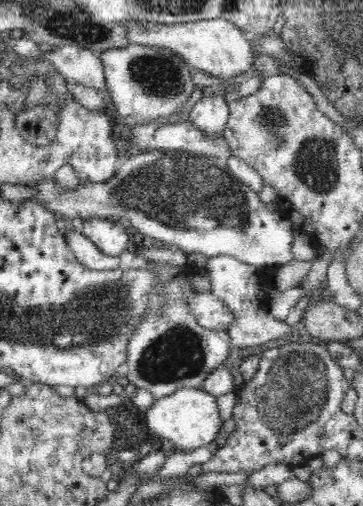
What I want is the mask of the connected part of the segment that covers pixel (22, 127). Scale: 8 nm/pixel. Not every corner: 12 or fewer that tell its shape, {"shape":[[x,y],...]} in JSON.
{"shape":[[53,106],[20,110],[23,139],[50,146],[58,126]]}

